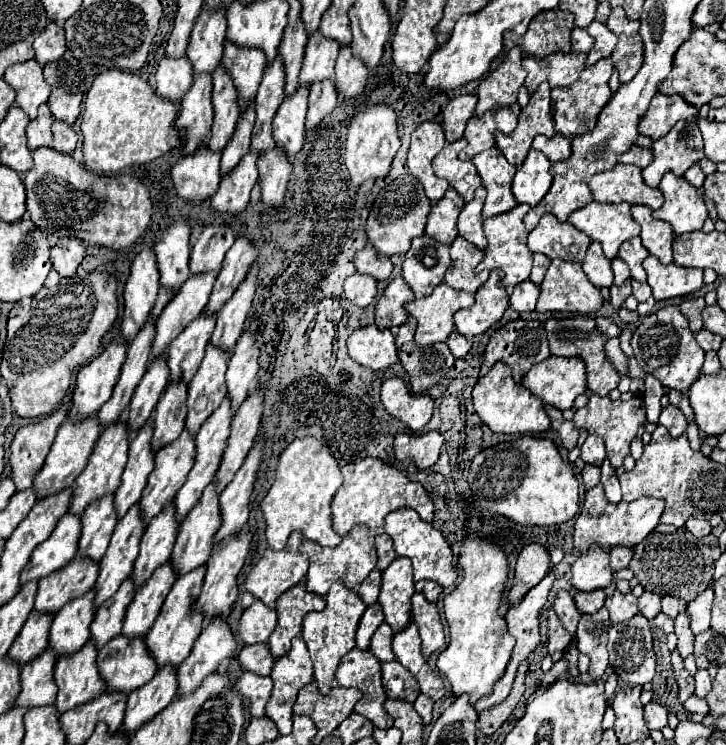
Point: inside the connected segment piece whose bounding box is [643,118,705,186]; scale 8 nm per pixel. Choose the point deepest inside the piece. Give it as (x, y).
(683, 146)

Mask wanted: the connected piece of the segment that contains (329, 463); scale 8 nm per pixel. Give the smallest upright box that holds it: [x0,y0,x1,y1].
[261,436,343,550]

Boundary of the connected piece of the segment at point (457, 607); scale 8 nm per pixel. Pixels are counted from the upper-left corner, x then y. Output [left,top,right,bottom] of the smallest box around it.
[437,534,515,704]

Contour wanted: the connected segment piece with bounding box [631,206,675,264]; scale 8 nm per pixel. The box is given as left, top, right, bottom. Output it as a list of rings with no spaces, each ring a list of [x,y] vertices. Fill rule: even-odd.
[[[631,206],[633,220],[641,226],[641,240],[643,246],[651,252],[651,256],[659,258],[663,264],[673,262],[673,232],[671,224],[655,220],[653,210],[647,206]]]

